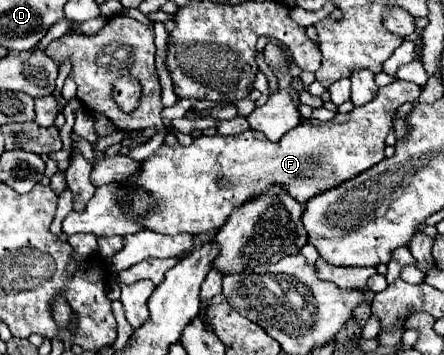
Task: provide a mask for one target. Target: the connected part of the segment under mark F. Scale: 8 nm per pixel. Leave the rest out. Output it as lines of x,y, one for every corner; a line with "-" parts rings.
396,79
394,83
382,87
370,103
356,107
352,113
340,113
334,121
304,119
298,127
294,127
276,143
268,141
264,133
246,131
234,137
224,137
224,135
200,137
194,139
188,147
162,145
156,155
144,161
142,171
128,177
130,185
146,189
152,197
160,201
156,211
150,211
146,217
140,217
140,223
146,229
152,229
156,233
166,233
166,235
216,233
218,229
222,229
226,217
230,217
230,213
234,213
234,209
242,205
242,201
250,201
250,197
256,197
258,193
266,193
266,189
272,189
274,185
282,185
282,189
286,189
286,193
290,193
294,201
306,205
306,201
310,201
312,197
328,189
334,189
344,181
350,181
358,177
362,171
380,163
384,159
384,139
392,127
392,117
396,109
406,101
414,103
418,95
420,95
420,87
416,83

